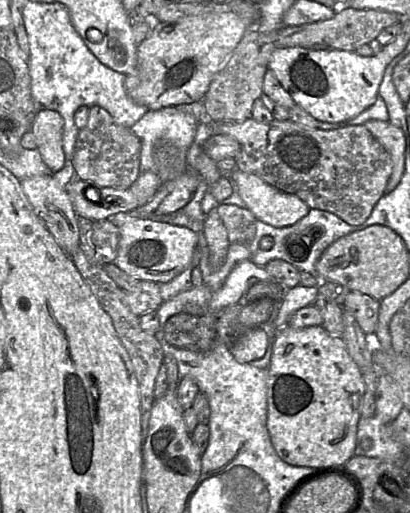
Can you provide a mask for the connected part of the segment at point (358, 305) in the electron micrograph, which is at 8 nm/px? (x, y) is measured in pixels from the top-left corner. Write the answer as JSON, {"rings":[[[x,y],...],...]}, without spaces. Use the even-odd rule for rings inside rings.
{"rings":[[[350,291],[343,308],[353,315],[366,335],[374,336],[378,326],[380,306],[379,300],[361,292]]]}

